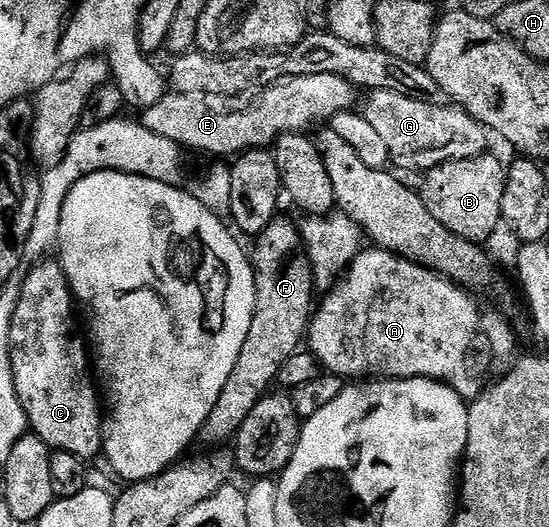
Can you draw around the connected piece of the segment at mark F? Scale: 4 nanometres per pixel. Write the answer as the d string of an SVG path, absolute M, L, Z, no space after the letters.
M277 217L272 223L265 225L263 232L254 240L255 252L252 250L249 255L255 269L255 288L257 289L253 325L249 329L249 337L245 337L241 357L237 357L237 365L233 373L229 373L229 381L225 381L225 389L221 389L221 397L217 397L217 405L213 405L209 417L203 422L203 428L199 430L197 439L200 444L204 443L204 448L219 449L234 440L241 425L245 425L245 417L253 413L253 405L257 405L259 400L276 386L281 365L285 365L291 357L299 353L308 338L313 308L317 303L315 274L307 256L307 249L303 246L302 230L293 220L283 218Z

